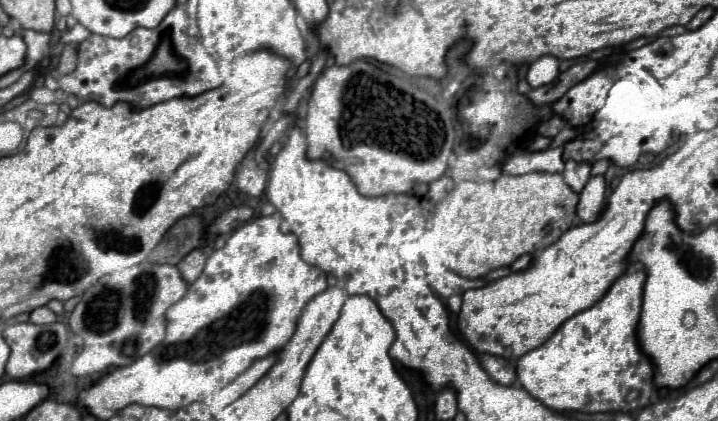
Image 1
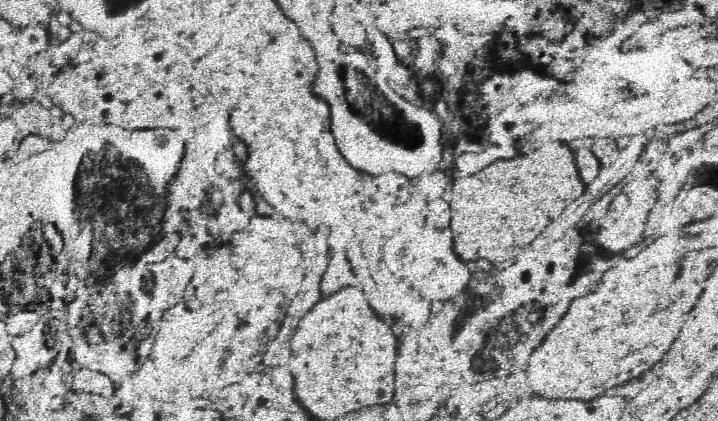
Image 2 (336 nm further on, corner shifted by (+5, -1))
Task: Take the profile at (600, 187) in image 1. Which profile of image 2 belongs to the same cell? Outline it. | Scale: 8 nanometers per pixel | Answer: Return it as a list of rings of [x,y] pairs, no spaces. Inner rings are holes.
[[[599,139],[599,141],[595,141],[595,143],[591,145],[591,151],[595,153],[599,165],[605,167],[605,165],[611,163],[611,159],[617,155],[619,149],[617,149],[615,141],[611,141],[611,139]]]

